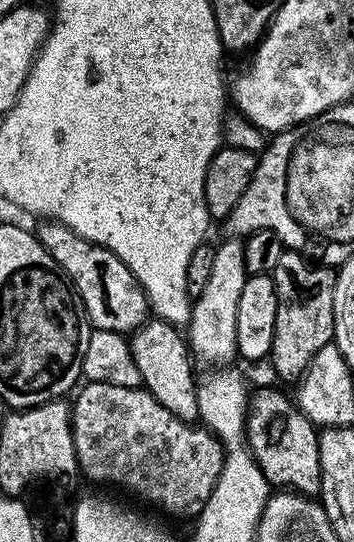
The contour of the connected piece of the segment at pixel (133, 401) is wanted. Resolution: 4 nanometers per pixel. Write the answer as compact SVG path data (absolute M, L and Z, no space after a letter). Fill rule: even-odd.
M86 383L73 396L70 424L78 470L92 482L119 487L146 503L155 503L162 507L164 514L175 515L178 519L193 520L202 512L204 505L208 505L208 497L212 497L212 489L216 489L216 481L224 465L222 443L205 426L185 423L180 421L180 417L168 413L168 409L164 409L164 405L160 405L149 391L142 387Z

